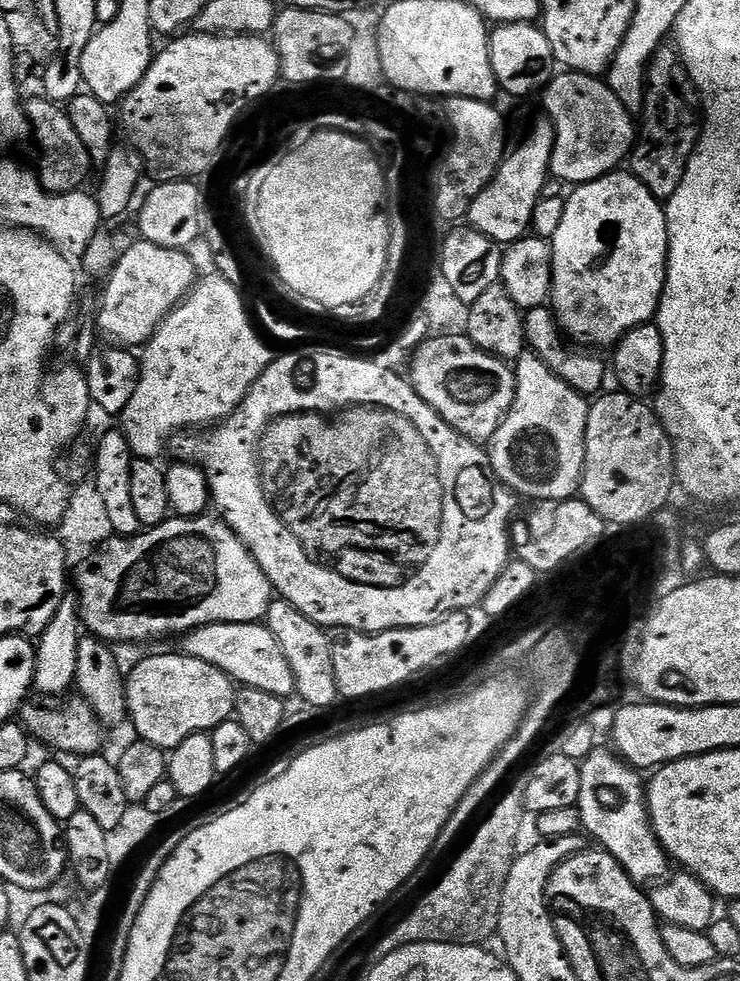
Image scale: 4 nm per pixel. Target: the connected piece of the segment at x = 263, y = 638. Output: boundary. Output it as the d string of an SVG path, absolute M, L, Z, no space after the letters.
M207 624L186 632L182 637L183 655L198 658L202 662L210 662L210 666L218 666L237 685L266 690L266 694L291 697L296 691L294 674L290 671L290 662L286 662L286 654L282 654L282 646L278 646L274 634L270 634L267 624Z

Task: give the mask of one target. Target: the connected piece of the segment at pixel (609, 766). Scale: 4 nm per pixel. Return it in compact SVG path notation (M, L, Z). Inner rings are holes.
M598 746L580 764L581 794L578 807L583 831L589 837L592 835L600 843L597 845L611 854L636 884L648 886L663 881L670 872L670 857L660 845L652 821L648 819L645 781L640 781L641 773L637 769L625 764L619 756L605 748Z

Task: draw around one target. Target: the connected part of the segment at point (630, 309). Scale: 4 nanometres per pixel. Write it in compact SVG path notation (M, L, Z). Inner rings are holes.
M613 170L607 176L599 176L589 184L573 187L567 193L562 210L562 222L559 223L558 230L554 230L550 243L552 245L550 308L556 317L557 324L560 325L560 331L569 341L576 342L580 336L581 342L579 341L579 343L584 346L592 346L588 344L615 346L630 329L637 328L640 324L649 323L655 317L656 311L660 309L660 295L664 289L666 270L668 269L668 214L665 205L654 194L650 194L647 186L638 177L633 176L631 171Z

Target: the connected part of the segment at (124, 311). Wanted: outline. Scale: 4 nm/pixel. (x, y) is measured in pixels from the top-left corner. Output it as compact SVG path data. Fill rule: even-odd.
M143 238L137 241L137 244L130 245L124 253L119 253L118 259L106 276L108 285L105 286L104 297L100 300L100 312L95 313L99 335L109 336L113 345L129 350L136 350L147 344L160 323L188 297L192 287L198 283L196 264L188 257L189 253L185 249L154 246Z

